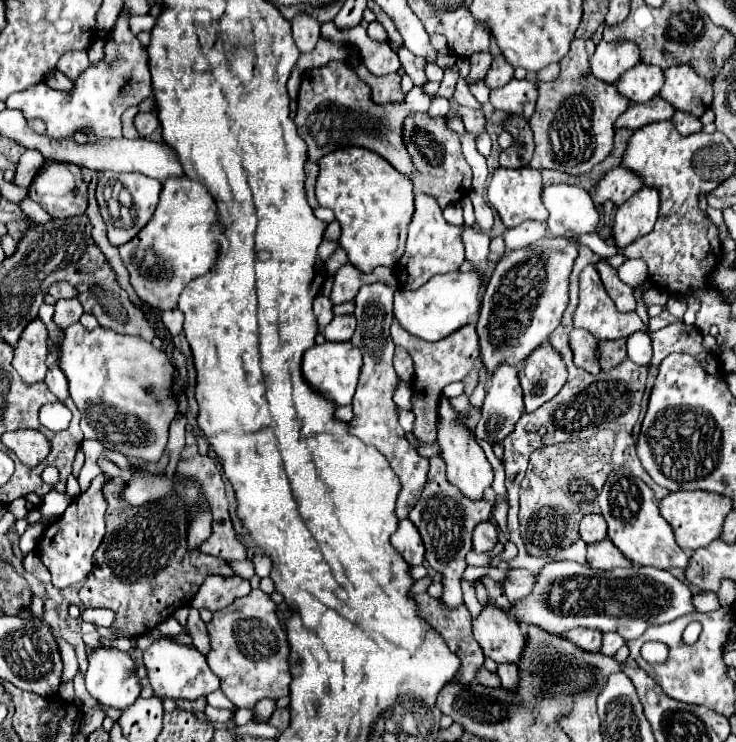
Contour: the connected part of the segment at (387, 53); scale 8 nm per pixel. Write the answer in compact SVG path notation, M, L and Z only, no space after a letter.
M327 22L321 26L321 36L334 41L334 43L352 43L360 49L360 53L366 57L364 65L374 71L374 75L388 75L396 73L400 69L398 55L388 47L388 43L372 41L366 35L364 27L352 27L352 29L338 29L334 22Z

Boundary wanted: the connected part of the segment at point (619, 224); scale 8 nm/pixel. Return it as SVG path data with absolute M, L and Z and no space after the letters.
M642 187L628 203L620 205L612 225L612 241L616 249L624 249L638 237L648 235L656 223L660 197L656 191Z

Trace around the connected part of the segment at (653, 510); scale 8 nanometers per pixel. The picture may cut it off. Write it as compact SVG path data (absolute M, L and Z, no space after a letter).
M618 469L608 477L602 493L598 495L598 505L602 509L602 517L608 523L608 539L622 551L622 555L640 567L656 567L656 569L686 569L688 555L676 545L672 529L658 513L658 501L652 495L652 489L636 479L630 471Z

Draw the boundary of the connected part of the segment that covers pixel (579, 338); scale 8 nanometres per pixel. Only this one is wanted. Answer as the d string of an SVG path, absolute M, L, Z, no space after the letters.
M584 329L570 331L570 349L574 353L574 365L596 375L600 373L598 365L598 341Z

